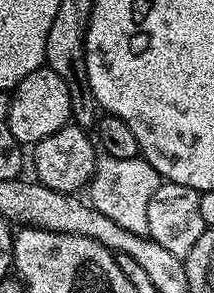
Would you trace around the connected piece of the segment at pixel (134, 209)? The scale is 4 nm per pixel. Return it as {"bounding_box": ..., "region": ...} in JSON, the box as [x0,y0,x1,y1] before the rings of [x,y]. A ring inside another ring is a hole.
{"bounding_box":[87,156,162,235],"region":[[[101,156],[98,157],[93,179],[87,187],[87,201],[90,206],[103,212],[103,216],[115,220],[115,224],[121,228],[127,228],[127,232],[148,235],[147,204],[151,204],[151,196],[155,196],[162,181],[157,170],[151,168],[151,164],[140,156],[127,160]]]}

